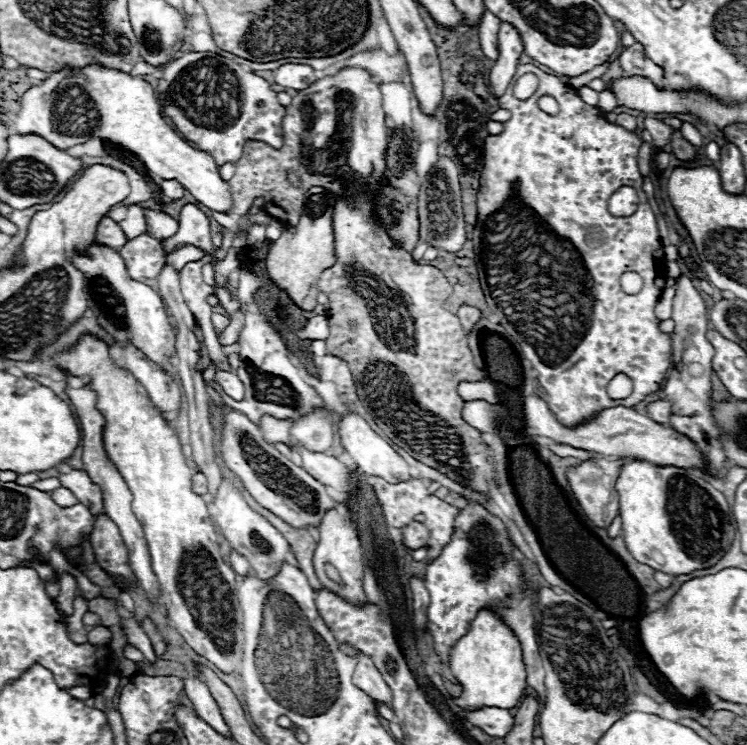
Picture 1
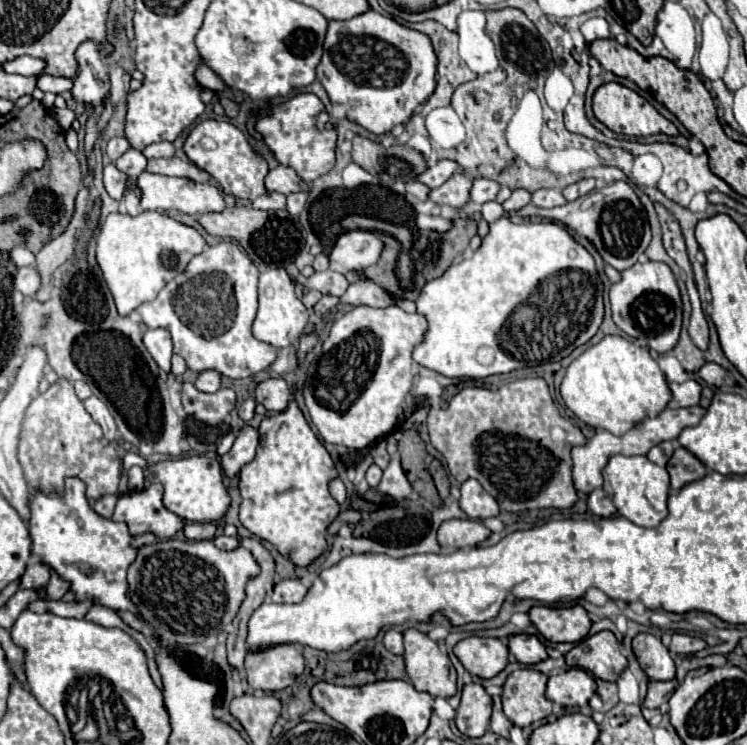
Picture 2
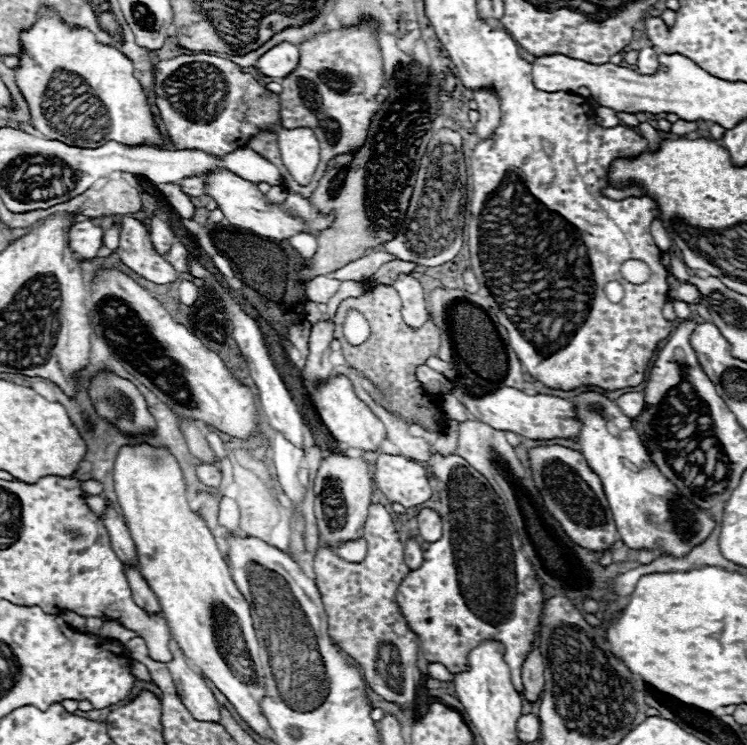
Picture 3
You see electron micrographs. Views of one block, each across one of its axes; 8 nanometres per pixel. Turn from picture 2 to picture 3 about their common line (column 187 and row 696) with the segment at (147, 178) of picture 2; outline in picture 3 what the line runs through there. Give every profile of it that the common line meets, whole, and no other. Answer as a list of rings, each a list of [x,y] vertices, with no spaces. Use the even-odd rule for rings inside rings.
[[[170,638],[172,660],[166,662],[170,676],[174,678],[174,686],[182,704],[190,710],[190,714],[200,722],[218,722],[220,720],[220,704],[216,702],[210,688],[204,680],[186,664],[184,654],[174,638]]]

